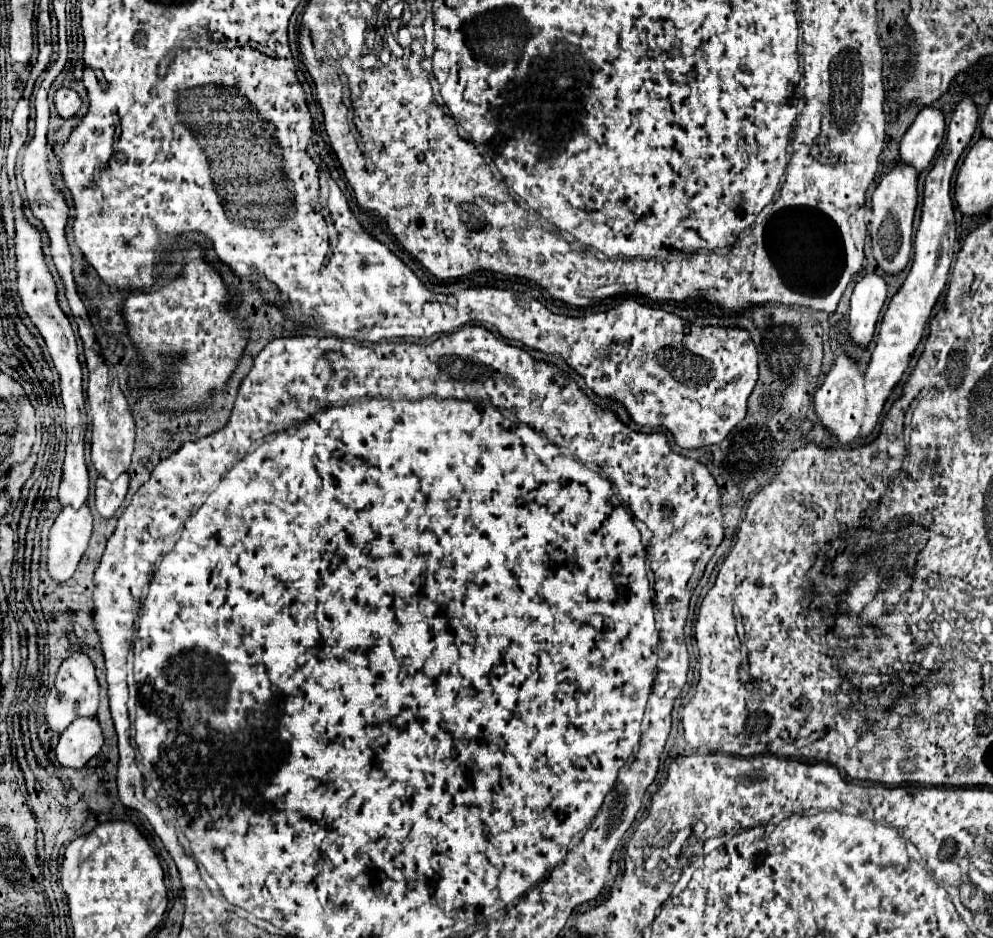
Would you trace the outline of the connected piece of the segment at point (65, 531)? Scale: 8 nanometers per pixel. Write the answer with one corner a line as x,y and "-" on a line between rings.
83,503
81,509
63,507
59,517
55,519
49,533
49,575
63,583
67,581
81,555
87,549
91,537
91,511
89,505

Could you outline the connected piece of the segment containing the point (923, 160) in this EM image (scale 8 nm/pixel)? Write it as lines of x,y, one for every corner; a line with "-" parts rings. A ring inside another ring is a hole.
937,107
919,109
915,121
909,125
901,139
901,161
911,163
923,171
935,157
945,133
945,117

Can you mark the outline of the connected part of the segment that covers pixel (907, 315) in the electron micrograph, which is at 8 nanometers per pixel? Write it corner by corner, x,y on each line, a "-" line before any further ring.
965,97
955,107
951,123
947,127
947,141
943,143
941,155
937,157
933,169
929,171
923,187
923,207
921,207
921,223
913,239
913,263
909,275
901,289
889,301
889,307
883,315
879,335
875,341
875,351
871,355
869,367
865,371
865,389
867,389
867,409
861,425
861,433
867,435
873,431
879,413
887,397
891,395
893,387
899,383
903,371
907,369
909,357
913,355
917,343
923,337
925,323
931,317
933,305
937,303
939,295
945,291
947,275
955,257
955,241
957,241
957,227
955,227
955,209
951,199
951,177
959,157
963,155
965,147
969,145
973,131
977,127
977,107
971,97

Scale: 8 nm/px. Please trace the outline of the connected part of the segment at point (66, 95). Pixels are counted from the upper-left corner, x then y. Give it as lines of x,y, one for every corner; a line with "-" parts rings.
61,87
57,93
55,93
55,107
57,107
57,113
63,117
63,119
71,119
79,109
81,109
83,101
81,97
77,95
77,91
73,89
65,89

